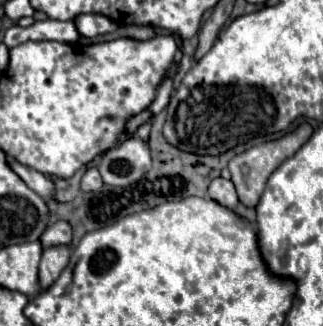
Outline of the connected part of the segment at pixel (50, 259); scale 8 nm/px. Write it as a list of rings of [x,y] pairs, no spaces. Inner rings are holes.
[[[54,246],[54,248],[48,248],[42,252],[42,262],[40,262],[40,272],[38,272],[40,292],[48,290],[54,284],[54,280],[66,268],[68,260],[70,260],[68,246]]]

